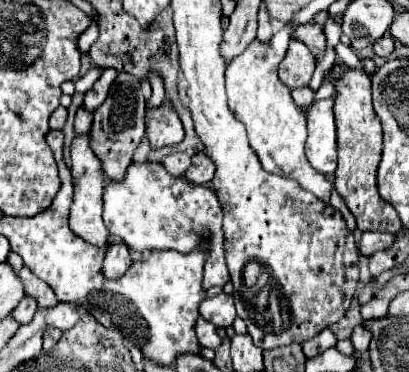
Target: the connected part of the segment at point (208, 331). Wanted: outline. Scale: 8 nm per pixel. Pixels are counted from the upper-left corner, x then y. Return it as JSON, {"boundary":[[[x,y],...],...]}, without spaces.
{"boundary":[[[203,316],[197,320],[197,340],[201,346],[213,348],[213,350],[217,350],[217,346],[221,344],[221,338],[217,336],[215,326],[209,320],[205,320]]]}

